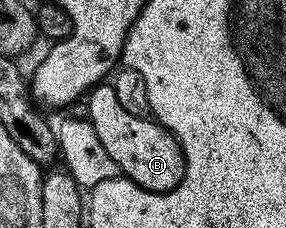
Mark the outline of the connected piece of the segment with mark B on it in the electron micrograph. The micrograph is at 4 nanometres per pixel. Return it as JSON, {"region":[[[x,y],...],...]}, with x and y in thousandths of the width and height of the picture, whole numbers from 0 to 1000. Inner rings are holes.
{"region":[[[388,368],[336,377],[301,417],[301,447],[301,531],[318,539],[325,579],[339,579],[339,601],[353,610],[367,667],[381,667],[395,702],[409,702],[427,776],[455,781],[493,825],[552,851],[570,851],[580,833],[622,816],[654,724],[626,623],[577,557],[524,513],[483,518],[437,491],[437,474],[423,474],[409,439],[399,373]]]}

